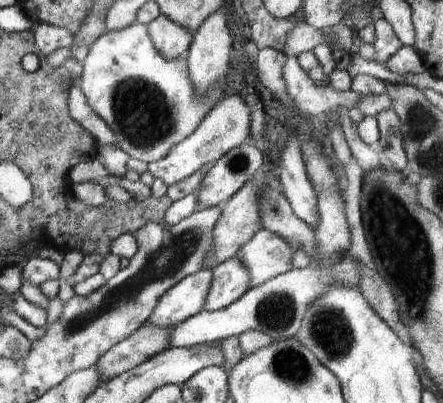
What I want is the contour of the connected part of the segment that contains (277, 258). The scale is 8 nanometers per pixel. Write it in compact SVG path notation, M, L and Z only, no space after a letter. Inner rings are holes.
M263 228L253 234L253 239L245 243L236 253L239 261L249 271L249 288L259 287L266 281L291 271L291 257L294 250L285 239Z

